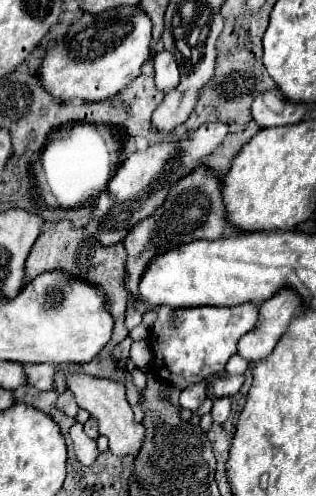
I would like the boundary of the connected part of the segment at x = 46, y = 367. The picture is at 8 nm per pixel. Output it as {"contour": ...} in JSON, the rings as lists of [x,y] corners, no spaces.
{"contour":[[[22,364],[26,372],[26,384],[36,390],[50,390],[56,368],[52,364]]]}

